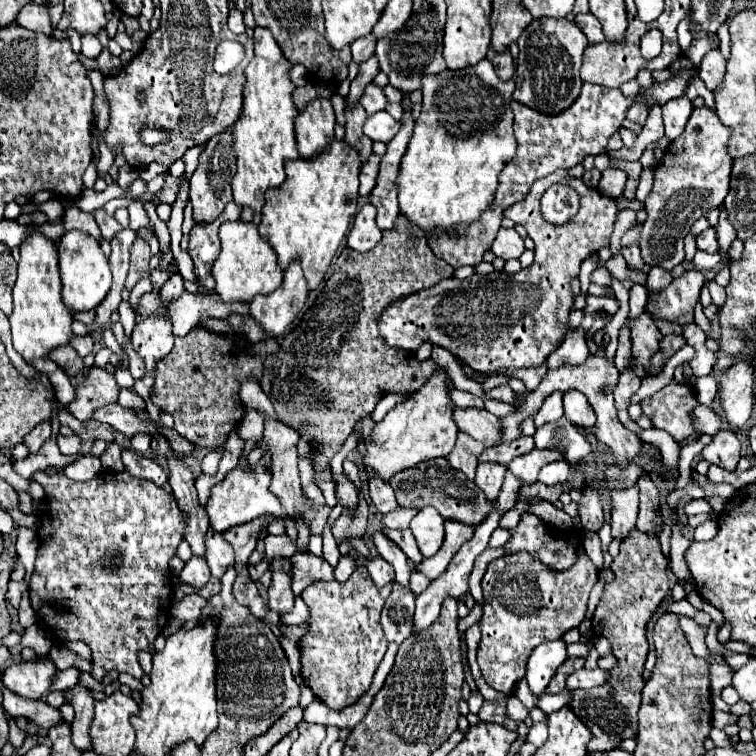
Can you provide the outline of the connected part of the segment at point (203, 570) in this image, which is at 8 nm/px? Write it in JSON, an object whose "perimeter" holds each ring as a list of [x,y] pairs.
{"perimeter":[[[191,556],[191,560],[185,562],[185,568],[181,570],[179,578],[181,578],[181,582],[187,582],[195,588],[201,588],[211,578],[211,572],[207,570],[207,560]]]}

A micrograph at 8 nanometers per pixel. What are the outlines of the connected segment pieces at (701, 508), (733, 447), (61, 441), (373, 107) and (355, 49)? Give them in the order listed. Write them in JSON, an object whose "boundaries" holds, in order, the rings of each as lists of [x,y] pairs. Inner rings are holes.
{"boundaries":[[[[703,499],[692,500],[684,506],[684,511],[687,516],[690,516],[700,513],[708,513],[711,511],[711,507],[708,502]]],[[[721,430],[713,436],[713,442],[703,448],[701,456],[711,464],[717,464],[729,472],[735,470],[741,458],[741,442],[737,440],[735,432]]],[[[57,434],[57,444],[59,444],[59,452],[65,454],[65,456],[73,456],[73,454],[79,454],[81,446],[79,446],[79,438],[77,436],[63,436],[63,434]]],[[[369,84],[369,86],[365,88],[365,92],[363,92],[363,96],[361,96],[359,102],[361,102],[361,106],[367,110],[367,114],[371,116],[371,114],[375,114],[375,112],[379,112],[379,110],[385,108],[387,98],[385,98],[385,94],[383,94],[383,88],[379,88],[377,84]]],[[[369,34],[369,36],[365,36],[365,38],[355,40],[355,42],[351,44],[353,62],[363,64],[367,58],[371,58],[371,56],[373,56],[373,52],[375,52],[375,44],[377,44],[377,40],[375,40],[375,36],[373,36],[373,34]]]]}

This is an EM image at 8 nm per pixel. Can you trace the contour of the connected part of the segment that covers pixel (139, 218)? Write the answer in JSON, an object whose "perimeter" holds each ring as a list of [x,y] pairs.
{"perimeter":[[[133,200],[127,206],[127,210],[129,210],[129,226],[131,226],[131,230],[139,230],[139,228],[151,228],[153,230],[153,226],[149,224],[149,218],[147,218],[147,214],[143,210],[141,200]]]}

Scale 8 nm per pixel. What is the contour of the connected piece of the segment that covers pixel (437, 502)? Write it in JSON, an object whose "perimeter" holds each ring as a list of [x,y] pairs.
{"perimeter":[[[433,458],[433,460],[421,462],[419,466],[401,470],[389,480],[389,484],[395,490],[399,506],[403,508],[435,506],[443,518],[459,520],[473,526],[483,522],[483,518],[487,518],[487,514],[491,512],[491,506],[495,506],[495,500],[487,500],[483,490],[479,490],[475,482],[467,480],[463,472],[455,472],[445,458]]]}

